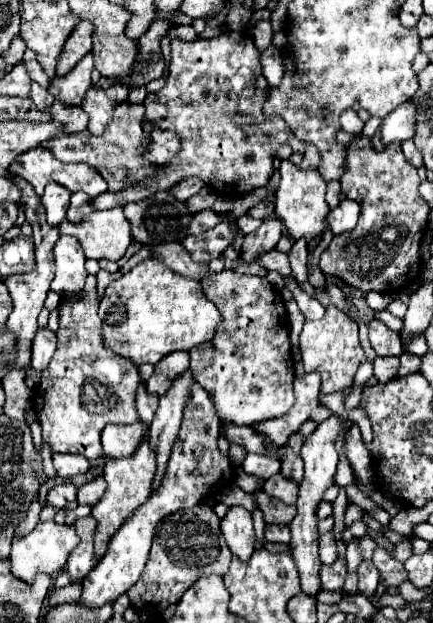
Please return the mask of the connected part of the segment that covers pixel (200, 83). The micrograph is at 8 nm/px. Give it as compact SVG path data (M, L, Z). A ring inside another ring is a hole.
M223 33L215 39L197 41L171 39L167 85L145 97L143 119L161 131L173 131L181 139L181 151L165 165L159 165L151 179L127 185L121 193L107 191L93 199L93 206L97 210L121 207L157 191L169 191L185 177L203 179L207 187L215 189L215 193L225 199L243 197L253 189L265 187L275 171L273 159L281 143L287 143L293 153L305 153L305 147L291 135L283 119L263 119L261 105L265 99L267 79L261 73L259 51L247 33ZM237 109L255 117L257 123L241 129L235 127L231 115L235 115Z

